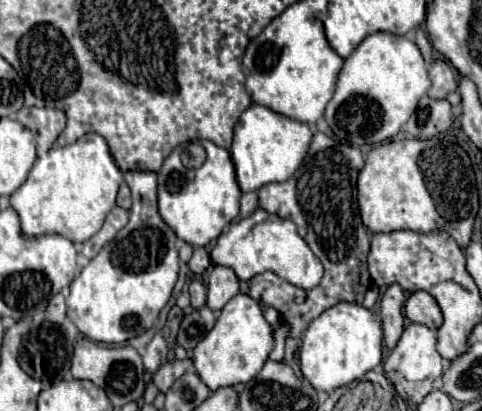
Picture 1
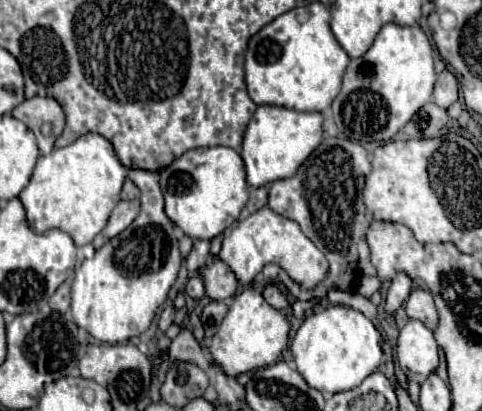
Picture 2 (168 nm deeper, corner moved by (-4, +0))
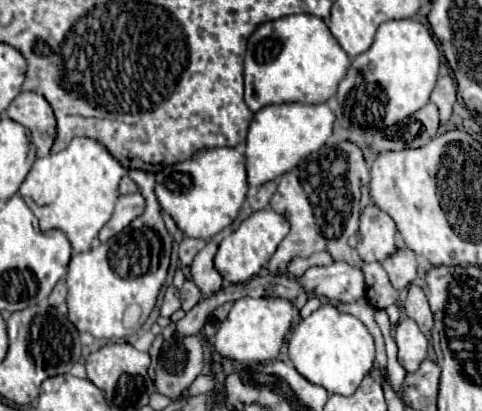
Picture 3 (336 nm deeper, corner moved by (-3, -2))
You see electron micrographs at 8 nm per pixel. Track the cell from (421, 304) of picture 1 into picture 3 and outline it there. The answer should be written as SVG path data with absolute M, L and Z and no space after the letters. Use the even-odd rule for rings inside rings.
M417 285L409 287L407 299L405 299L405 313L407 313L407 317L411 317L419 325L419 329L425 335L429 335L429 331L433 327L433 313L429 309L425 291L421 287L417 287Z

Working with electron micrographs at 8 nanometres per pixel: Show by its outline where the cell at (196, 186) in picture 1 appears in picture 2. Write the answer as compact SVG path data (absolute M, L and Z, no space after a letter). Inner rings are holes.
M230 147L192 149L160 171L166 215L192 239L212 239L228 229L248 201L242 157Z

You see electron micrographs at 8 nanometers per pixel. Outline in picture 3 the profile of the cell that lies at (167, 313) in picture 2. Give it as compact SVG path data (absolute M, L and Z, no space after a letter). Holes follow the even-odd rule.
M167 287L167 291L165 291L165 301L163 301L163 305L161 305L161 315L163 315L163 317L171 317L179 307L181 307L179 291L177 291L175 287Z

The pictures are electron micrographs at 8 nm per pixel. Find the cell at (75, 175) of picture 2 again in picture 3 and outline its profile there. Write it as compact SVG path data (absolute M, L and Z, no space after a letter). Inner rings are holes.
M75 137L63 151L37 159L19 193L39 219L41 231L63 231L71 241L73 251L83 253L89 251L93 239L113 215L123 175L127 175L127 169L99 141L91 137Z

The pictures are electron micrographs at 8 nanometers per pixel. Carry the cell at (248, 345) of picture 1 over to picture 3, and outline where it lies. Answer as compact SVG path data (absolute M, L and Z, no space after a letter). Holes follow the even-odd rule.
M243 297L233 303L227 319L215 335L215 351L237 363L273 361L279 355L283 339L293 321L293 303L285 299L251 299Z

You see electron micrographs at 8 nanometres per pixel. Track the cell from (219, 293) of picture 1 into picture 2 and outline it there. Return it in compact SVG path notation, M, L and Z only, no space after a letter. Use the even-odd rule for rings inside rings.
M212 257L200 269L200 277L204 281L206 295L214 301L226 301L236 293L238 281L236 281L234 273L230 271L230 267L226 263L222 263L218 257Z

